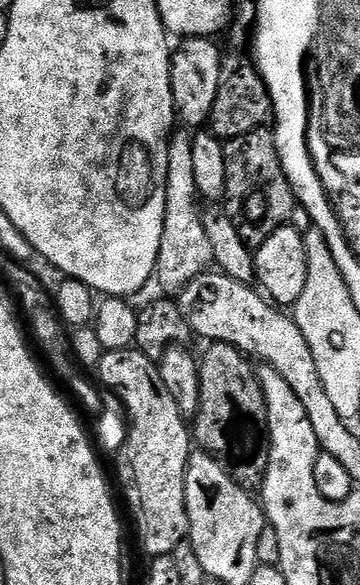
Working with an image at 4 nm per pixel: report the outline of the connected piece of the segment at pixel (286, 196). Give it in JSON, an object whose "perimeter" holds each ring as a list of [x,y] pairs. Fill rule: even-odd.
{"perimeter":[[[255,128],[250,134],[242,134],[224,145],[226,194],[222,204],[230,222],[234,222],[234,230],[238,230],[238,238],[253,250],[260,248],[274,230],[285,227],[290,214],[298,207],[298,197],[293,194],[278,158],[275,135],[266,129]]]}

